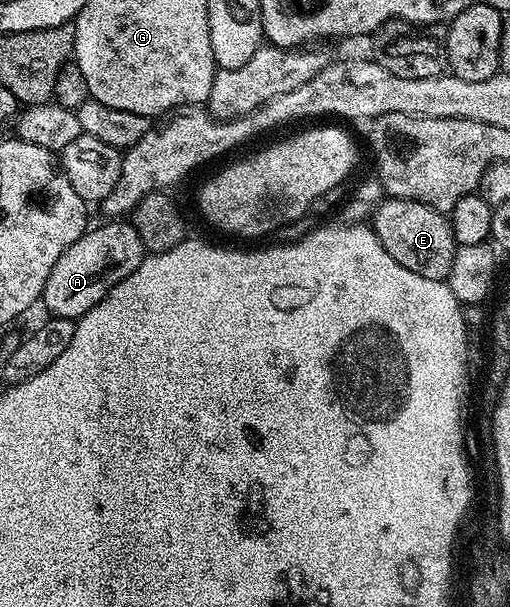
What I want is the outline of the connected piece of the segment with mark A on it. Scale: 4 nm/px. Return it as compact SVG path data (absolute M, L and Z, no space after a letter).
M106 221L103 227L91 226L74 242L71 247L64 249L60 261L52 265L52 273L48 273L48 281L42 290L41 306L50 310L49 314L55 319L81 319L84 313L88 313L103 297L108 294L128 273L132 273L142 263L147 249L140 241L140 233L136 233L133 222L130 221Z

